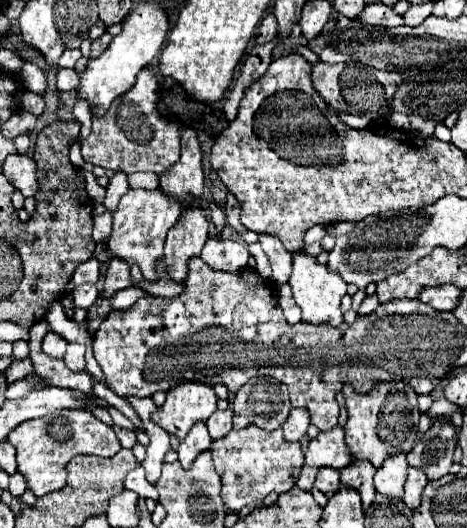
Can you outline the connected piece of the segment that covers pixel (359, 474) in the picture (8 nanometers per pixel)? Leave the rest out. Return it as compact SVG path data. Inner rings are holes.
M358 462L358 464L350 464L340 472L340 480L346 488L352 488L356 492L360 492L362 498L362 508L368 510L374 504L374 496L376 496L376 488L372 482L376 468L372 464L366 462Z

